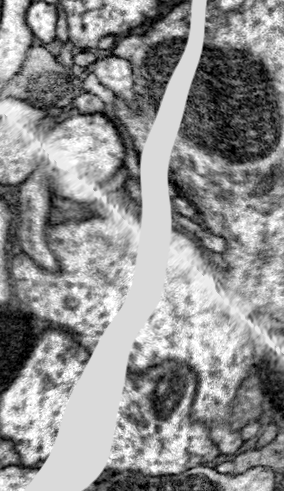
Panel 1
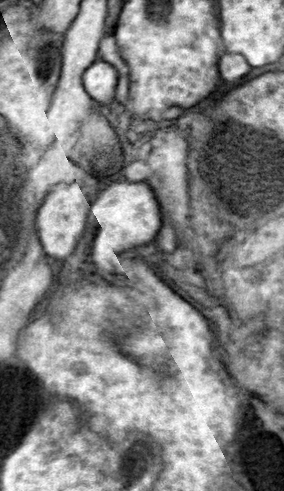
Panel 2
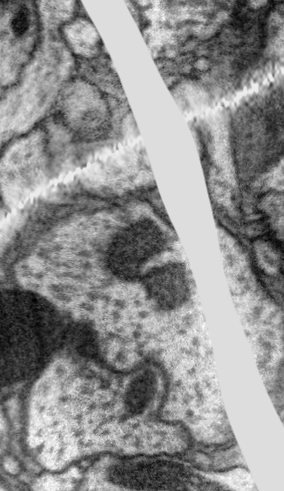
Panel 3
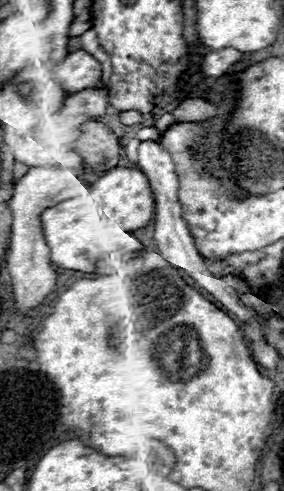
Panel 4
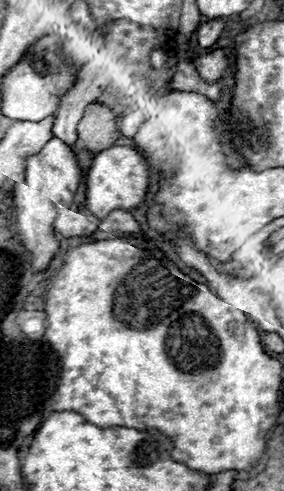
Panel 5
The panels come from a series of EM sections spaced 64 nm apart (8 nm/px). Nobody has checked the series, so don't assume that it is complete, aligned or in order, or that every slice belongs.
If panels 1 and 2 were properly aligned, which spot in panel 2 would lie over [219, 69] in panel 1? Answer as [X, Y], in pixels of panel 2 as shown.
[247, 144]

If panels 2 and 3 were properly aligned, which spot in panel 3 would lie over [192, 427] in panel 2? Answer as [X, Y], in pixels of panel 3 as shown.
[199, 340]

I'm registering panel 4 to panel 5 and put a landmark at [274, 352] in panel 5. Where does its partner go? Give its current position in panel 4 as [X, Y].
[267, 370]

